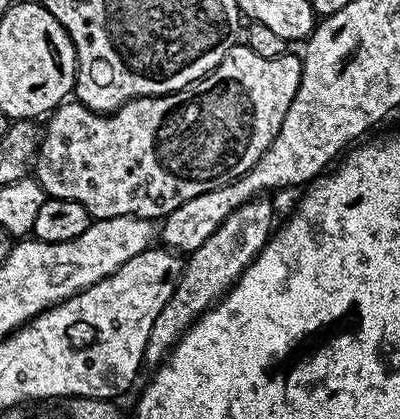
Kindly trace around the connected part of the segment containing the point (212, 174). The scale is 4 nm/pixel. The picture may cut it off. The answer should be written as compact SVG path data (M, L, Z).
M235 46L226 54L223 62L219 62L219 66L215 66L215 70L211 70L201 80L187 85L183 90L172 92L166 96L140 96L134 100L128 100L122 108L116 108L114 112L108 114L93 112L87 105L80 102L59 104L49 113L43 124L41 147L37 149L35 161L35 179L40 182L46 197L79 202L89 211L93 220L138 216L140 220L160 221L171 210L183 206L183 202L197 197L198 194L207 194L207 190L222 188L227 182L247 174L247 170L251 170L255 166L255 162L259 162L259 158L267 150L267 146L271 146L279 126L283 126L287 106L291 106L295 92L299 90L301 61L300 55L292 56L292 54L275 58L259 58L259 54L255 54L255 50L251 50L247 46Z

